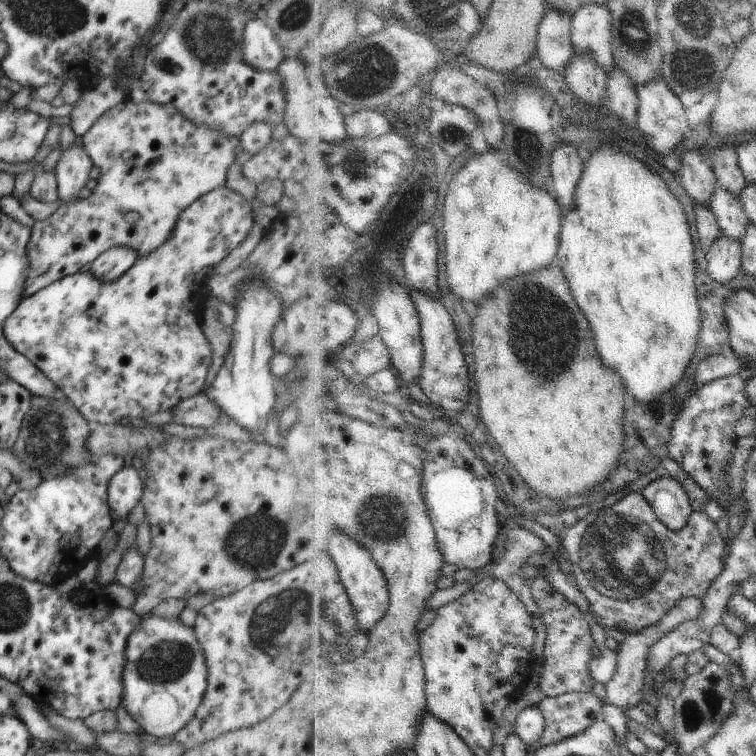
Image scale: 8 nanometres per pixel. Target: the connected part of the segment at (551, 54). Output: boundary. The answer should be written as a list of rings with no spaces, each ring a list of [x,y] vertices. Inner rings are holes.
[[[550,8],[549,14],[541,23],[539,31],[538,58],[541,59],[545,72],[556,72],[556,74],[565,75],[566,68],[571,66],[572,58],[574,58],[575,48],[572,42],[572,28],[574,23],[574,14],[572,12],[564,12],[564,10],[554,10]]]

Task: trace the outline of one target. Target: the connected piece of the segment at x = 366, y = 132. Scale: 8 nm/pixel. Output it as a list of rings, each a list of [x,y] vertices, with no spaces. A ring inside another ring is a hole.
[[[379,109],[348,110],[346,125],[352,138],[382,138],[392,132],[392,122]]]

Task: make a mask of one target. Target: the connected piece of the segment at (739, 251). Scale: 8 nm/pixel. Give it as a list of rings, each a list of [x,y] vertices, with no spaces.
[[[730,236],[718,238],[718,242],[708,251],[708,274],[720,282],[728,284],[741,274],[743,264],[743,242]]]

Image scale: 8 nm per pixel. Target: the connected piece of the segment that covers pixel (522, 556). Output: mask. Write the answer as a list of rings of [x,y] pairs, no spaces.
[[[524,527],[511,529],[506,543],[506,554],[499,564],[494,565],[494,574],[504,580],[512,592],[526,604],[532,617],[541,614],[541,609],[533,597],[532,586],[524,578],[522,568],[528,561],[534,560],[535,554],[548,552],[550,546],[544,538]]]

